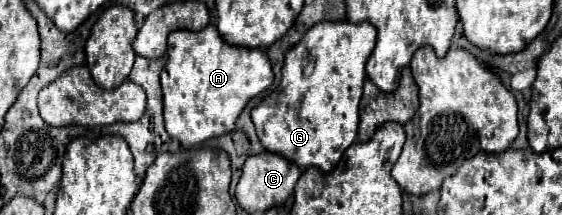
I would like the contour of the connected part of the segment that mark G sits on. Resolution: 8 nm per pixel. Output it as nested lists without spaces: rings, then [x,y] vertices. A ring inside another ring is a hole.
[[[320,22],[312,26],[302,42],[286,52],[278,92],[266,96],[252,110],[262,146],[302,168],[314,166],[326,174],[334,170],[344,150],[356,140],[358,104],[366,80],[364,66],[374,46],[376,28],[368,22]],[[308,62],[314,62],[310,76],[304,74]]]

